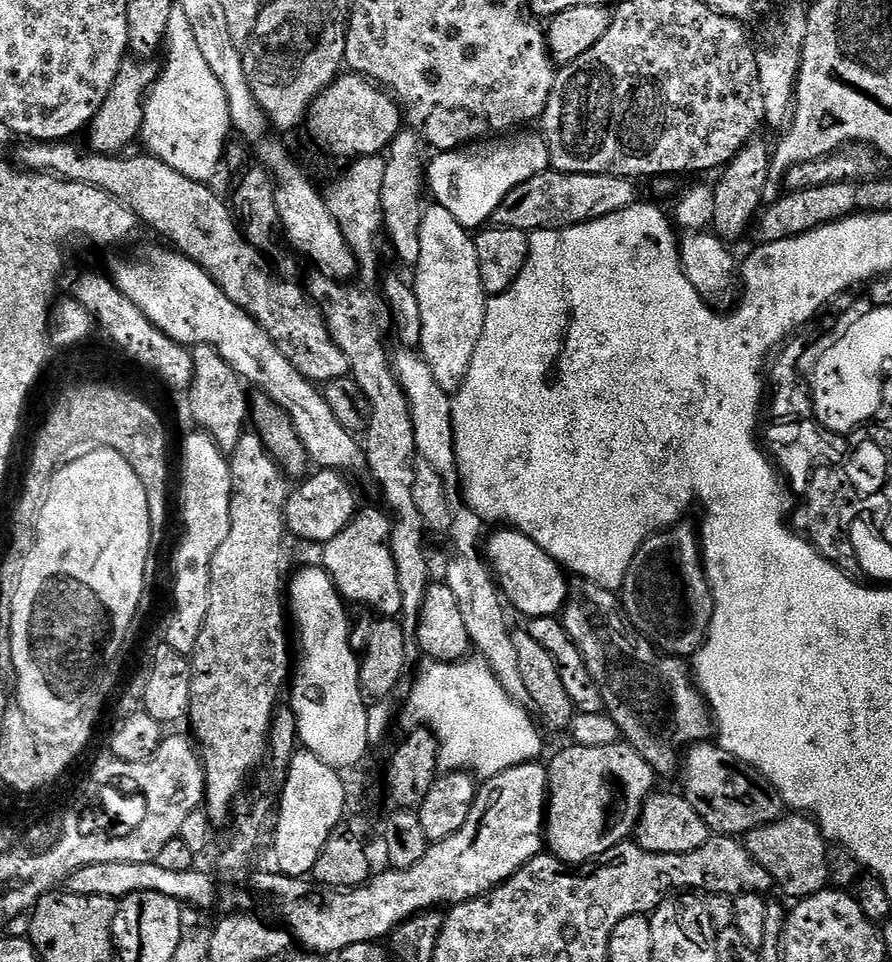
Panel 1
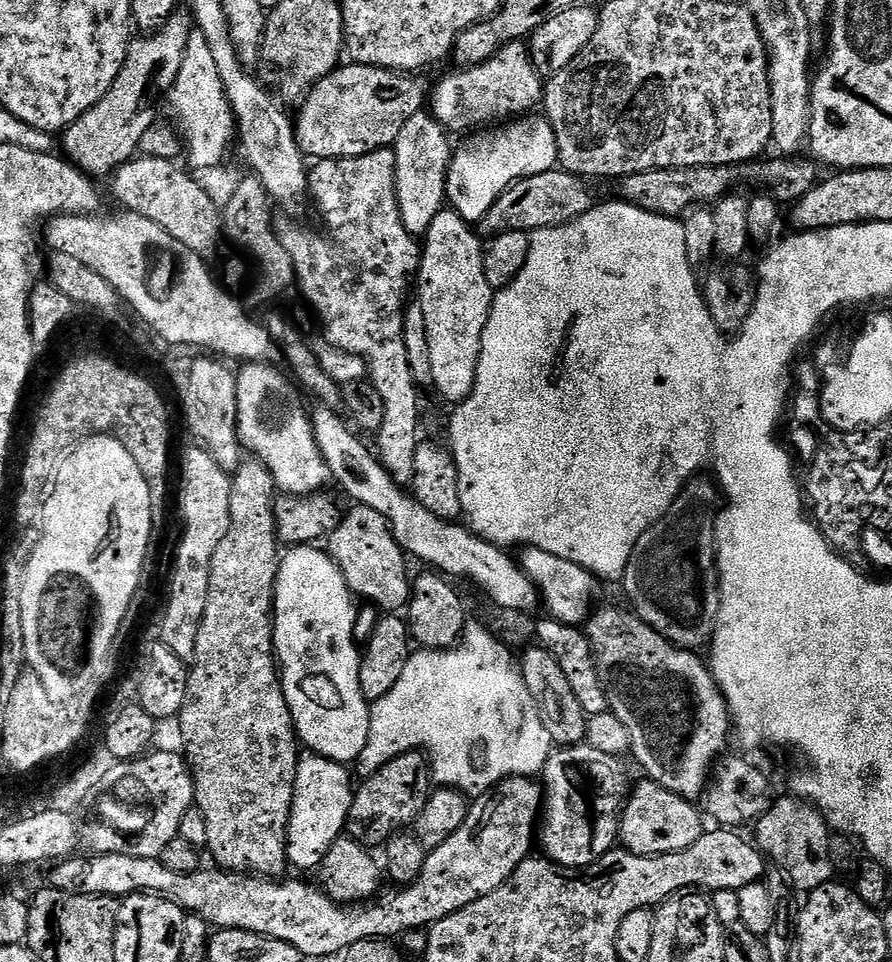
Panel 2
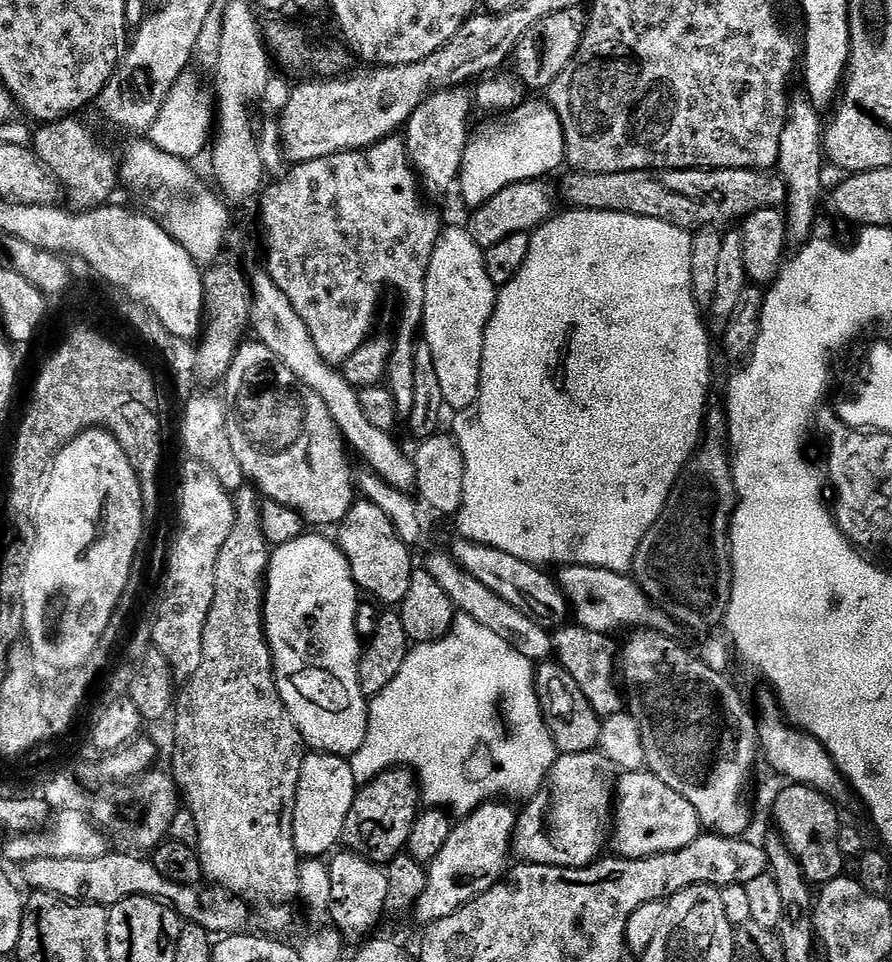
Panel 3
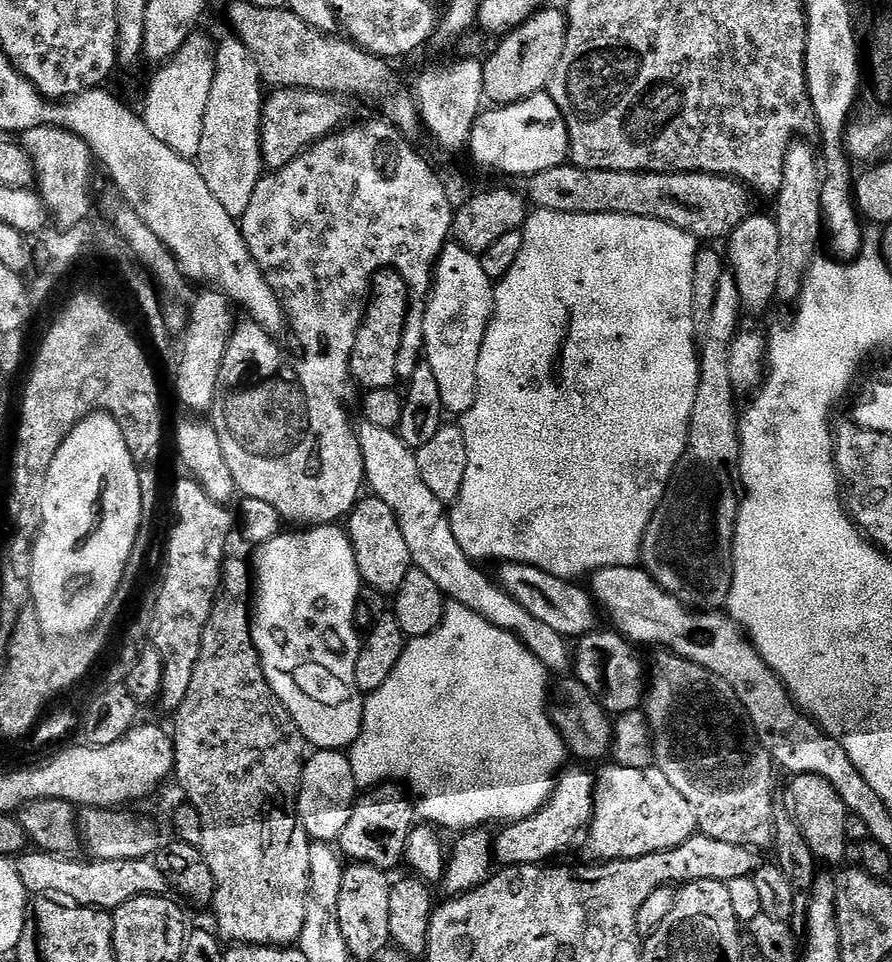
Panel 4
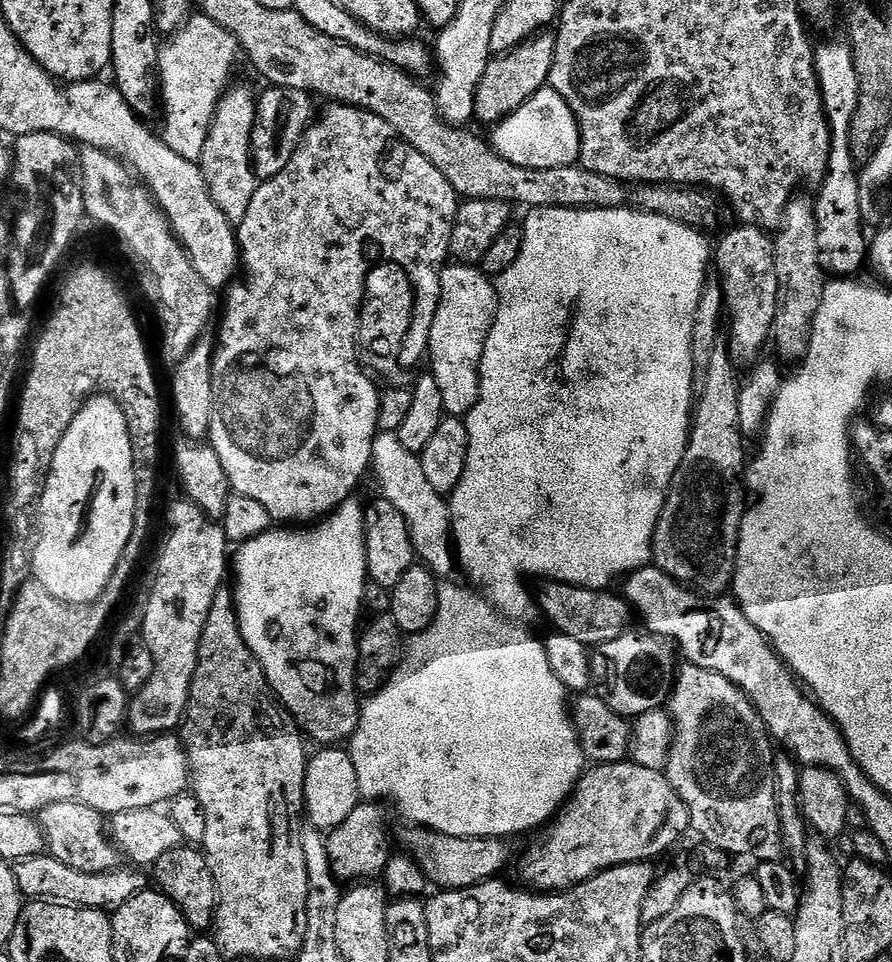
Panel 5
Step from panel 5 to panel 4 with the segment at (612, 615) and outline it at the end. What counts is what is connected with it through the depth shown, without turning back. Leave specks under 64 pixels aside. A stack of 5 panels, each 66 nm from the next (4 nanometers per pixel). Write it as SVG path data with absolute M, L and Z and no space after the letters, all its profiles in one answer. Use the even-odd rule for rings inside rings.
M501 563L498 583L504 591L515 598L519 604L526 606L534 618L547 622L558 634L569 638L589 636L597 631L599 620L602 620L602 612L595 598L587 587L579 588L579 583L563 580L554 574L550 574L541 568L535 568L529 564Z

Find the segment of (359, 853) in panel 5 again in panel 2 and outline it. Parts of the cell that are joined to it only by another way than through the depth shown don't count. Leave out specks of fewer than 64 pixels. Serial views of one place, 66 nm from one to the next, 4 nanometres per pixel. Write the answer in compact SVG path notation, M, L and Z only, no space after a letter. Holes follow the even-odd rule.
M423 751L407 752L382 766L355 789L348 815L347 835L365 846L384 846L397 833L403 833L426 806L434 791L428 758Z

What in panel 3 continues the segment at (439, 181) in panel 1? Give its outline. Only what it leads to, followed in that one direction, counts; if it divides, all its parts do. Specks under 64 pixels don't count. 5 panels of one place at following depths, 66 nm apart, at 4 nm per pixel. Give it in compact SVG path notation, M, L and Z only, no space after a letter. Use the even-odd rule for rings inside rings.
M525 99L523 104L505 112L499 118L492 118L489 124L473 131L468 137L468 145L464 148L458 191L469 204L469 209L482 207L494 194L506 190L506 186L548 178L565 163L564 131L558 114L551 103L543 99Z

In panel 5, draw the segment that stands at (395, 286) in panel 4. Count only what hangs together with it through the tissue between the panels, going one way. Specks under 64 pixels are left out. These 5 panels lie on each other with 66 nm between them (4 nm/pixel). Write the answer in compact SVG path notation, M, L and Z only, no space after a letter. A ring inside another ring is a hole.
M381 262L375 265L364 283L364 303L360 310L358 329L359 359L369 373L377 377L385 376L390 380L388 382L392 382L402 372L400 356L408 341L415 309L416 292L412 289L407 270L400 264Z

